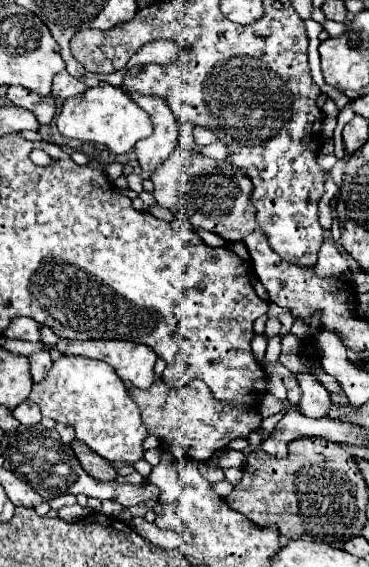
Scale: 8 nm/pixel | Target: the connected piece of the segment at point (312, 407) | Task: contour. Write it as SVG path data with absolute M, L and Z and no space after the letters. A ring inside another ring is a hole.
M302 373L296 375L296 381L300 385L302 391L302 399L300 399L300 409L302 415L306 417L326 417L326 411L330 409L330 395L326 391L326 387L322 387L314 375L310 373Z

